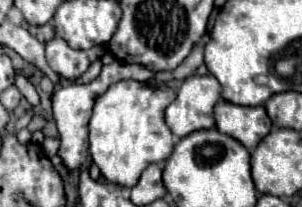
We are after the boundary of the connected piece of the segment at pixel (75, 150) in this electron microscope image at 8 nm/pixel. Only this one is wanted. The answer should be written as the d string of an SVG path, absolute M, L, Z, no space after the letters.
M114 59L112 63L104 65L100 75L88 83L88 85L78 85L78 83L70 83L70 85L60 85L56 87L54 95L52 95L52 109L54 109L54 121L58 125L60 131L60 157L64 161L64 165L68 169L78 169L82 165L82 161L88 155L88 121L92 117L92 107L94 101L112 85L124 79L134 79L134 81L148 81L152 77L152 71L148 71L146 67L138 67L138 65L130 65L130 63L120 63L118 59Z

